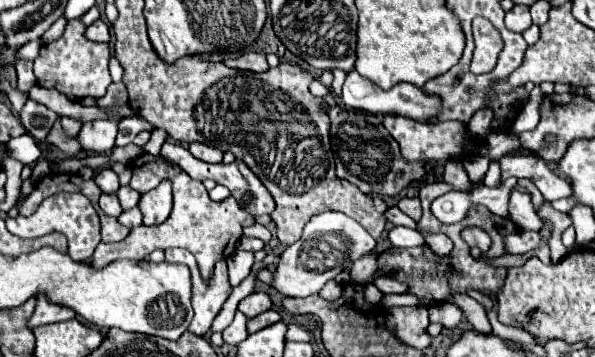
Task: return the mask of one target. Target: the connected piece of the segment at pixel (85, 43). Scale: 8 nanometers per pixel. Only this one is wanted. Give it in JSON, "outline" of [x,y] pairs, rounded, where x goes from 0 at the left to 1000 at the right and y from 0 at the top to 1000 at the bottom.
{"outline":[[[123,56],[123,62],[113,67],[113,78],[109,78],[109,90],[106,90],[106,101],[103,101],[99,112],[82,118],[82,123],[76,123],[76,129],[69,134],[66,157],[59,162],[55,202],[59,202],[59,213],[62,213],[62,235],[66,235],[66,241],[72,241],[72,246],[92,246],[92,252],[106,258],[116,280],[133,286],[136,275],[146,275],[146,269],[153,269],[153,275],[176,269],[180,241],[187,235],[187,213],[183,190],[180,190],[185,160],[187,137],[183,123],[150,118],[150,112],[143,106],[143,73],[139,73],[133,56]]]}

